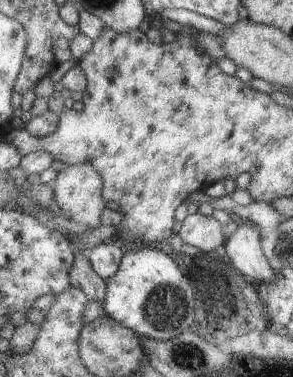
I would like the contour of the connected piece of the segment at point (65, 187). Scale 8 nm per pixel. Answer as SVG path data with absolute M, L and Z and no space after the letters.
M91 163L67 166L51 185L55 192L55 200L70 221L86 226L87 229L103 225L103 214L109 204L103 196L104 180Z

